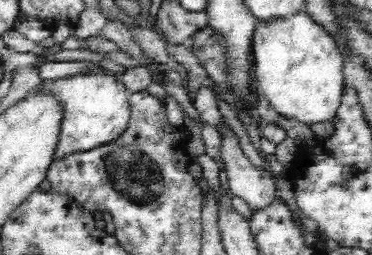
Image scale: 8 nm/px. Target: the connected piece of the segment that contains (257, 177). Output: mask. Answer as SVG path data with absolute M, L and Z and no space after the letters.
M228 124L217 128L223 135L219 159L226 165L229 196L241 197L252 211L265 209L275 198L273 175L269 170L259 170L249 162Z

